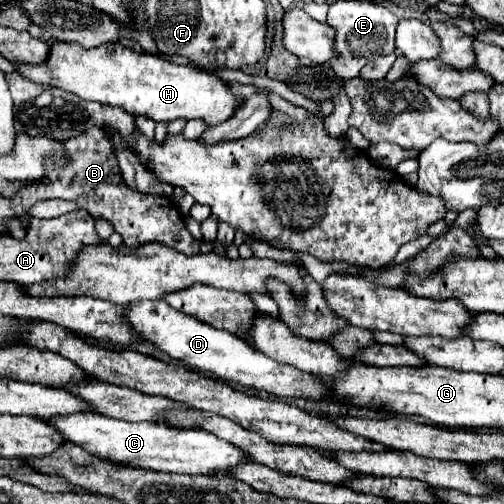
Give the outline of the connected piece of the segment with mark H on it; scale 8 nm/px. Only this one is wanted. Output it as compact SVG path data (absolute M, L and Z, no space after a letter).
M54 42L50 44L50 52L44 62L16 64L14 68L22 78L30 82L72 92L82 100L120 106L128 114L142 114L152 118L154 122L170 122L176 118L204 118L210 126L216 126L228 120L242 104L242 98L234 96L228 90L226 82L216 78L214 74L172 64L148 52L134 52L118 42L102 44L96 48L82 48L76 42Z

